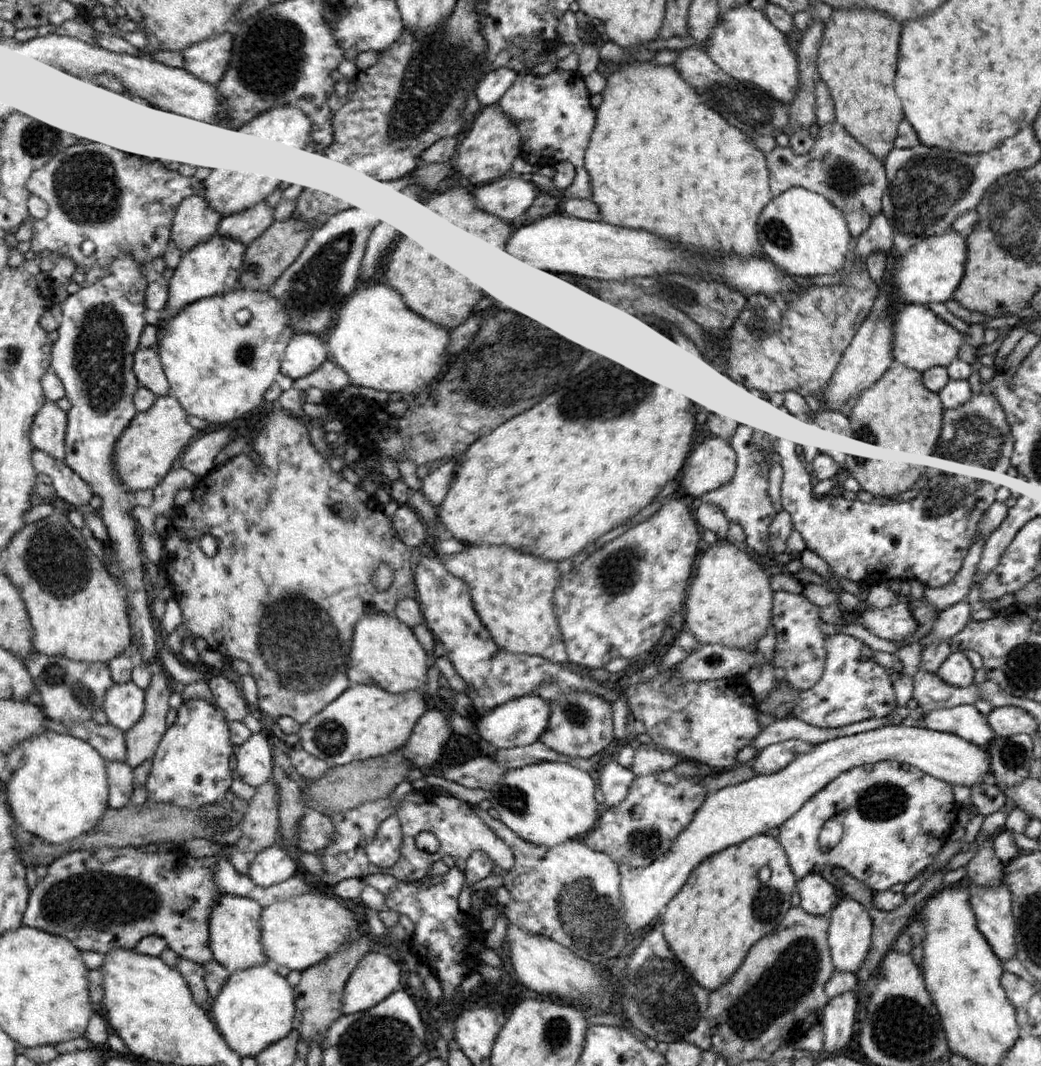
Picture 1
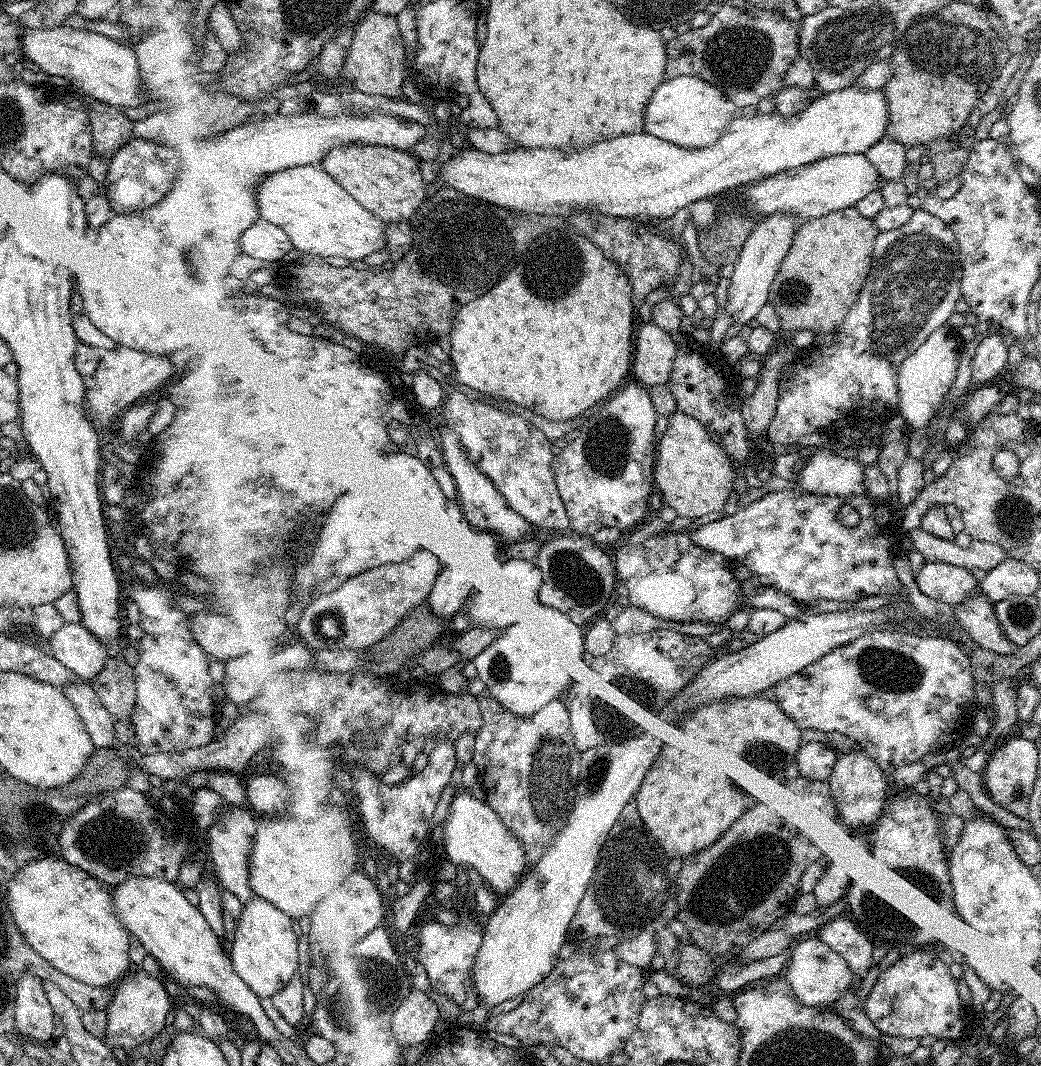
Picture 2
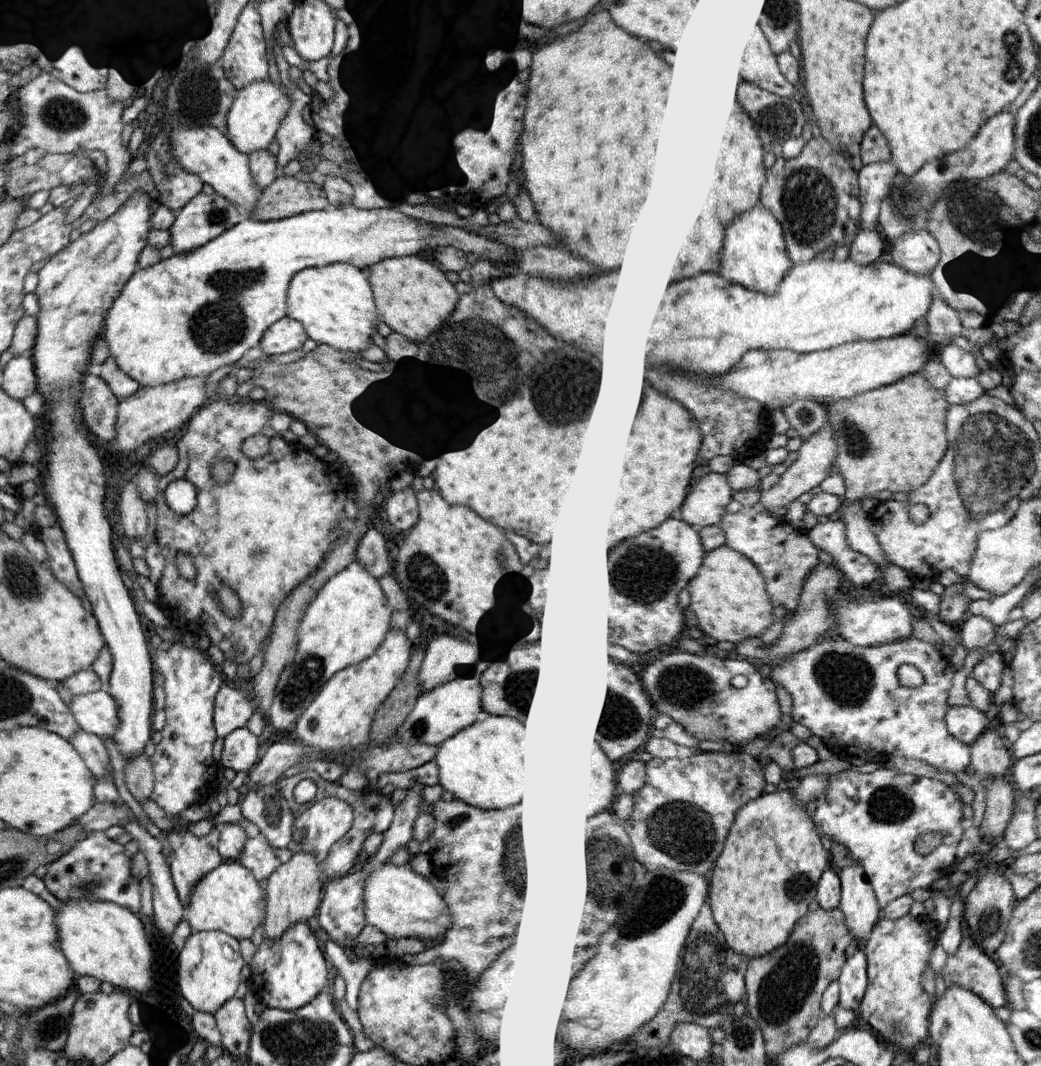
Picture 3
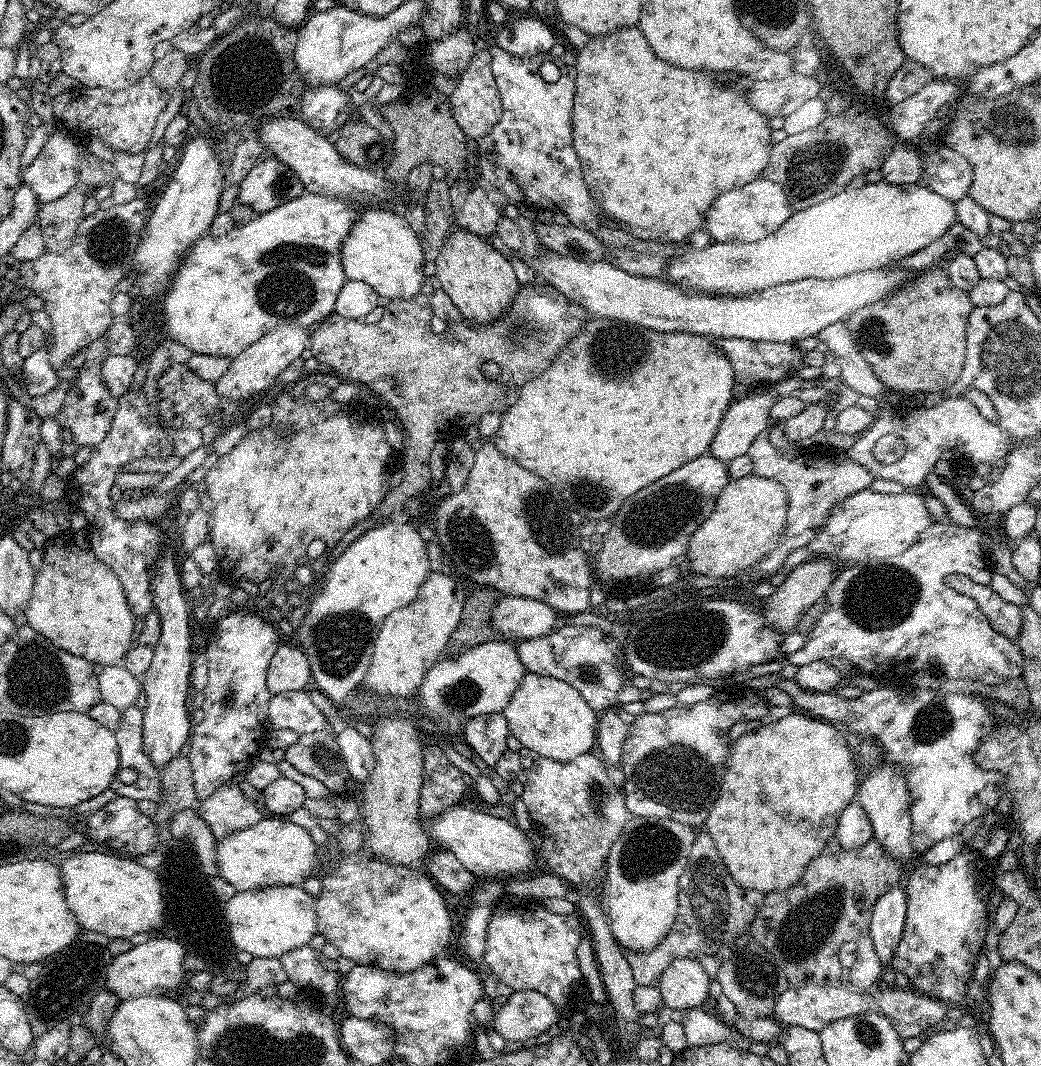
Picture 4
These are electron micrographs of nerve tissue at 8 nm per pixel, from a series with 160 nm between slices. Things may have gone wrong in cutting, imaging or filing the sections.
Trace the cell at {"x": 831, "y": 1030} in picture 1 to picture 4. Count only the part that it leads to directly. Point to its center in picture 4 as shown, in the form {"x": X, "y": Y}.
{"x": 889, "y": 917}

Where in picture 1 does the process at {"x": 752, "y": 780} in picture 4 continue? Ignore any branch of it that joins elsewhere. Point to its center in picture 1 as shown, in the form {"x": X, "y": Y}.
{"x": 738, "y": 896}

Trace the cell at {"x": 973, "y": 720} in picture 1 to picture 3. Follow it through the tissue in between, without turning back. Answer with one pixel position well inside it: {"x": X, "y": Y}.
{"x": 964, "y": 723}

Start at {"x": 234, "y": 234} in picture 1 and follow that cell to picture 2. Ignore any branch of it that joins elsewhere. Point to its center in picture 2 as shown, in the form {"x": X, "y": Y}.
{"x": 174, "y": 129}

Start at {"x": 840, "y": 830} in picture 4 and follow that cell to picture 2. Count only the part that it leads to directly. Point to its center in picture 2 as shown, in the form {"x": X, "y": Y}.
{"x": 815, "y": 760}

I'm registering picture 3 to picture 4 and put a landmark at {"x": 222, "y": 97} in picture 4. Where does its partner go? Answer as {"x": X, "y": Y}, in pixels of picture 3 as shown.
{"x": 174, "y": 111}

